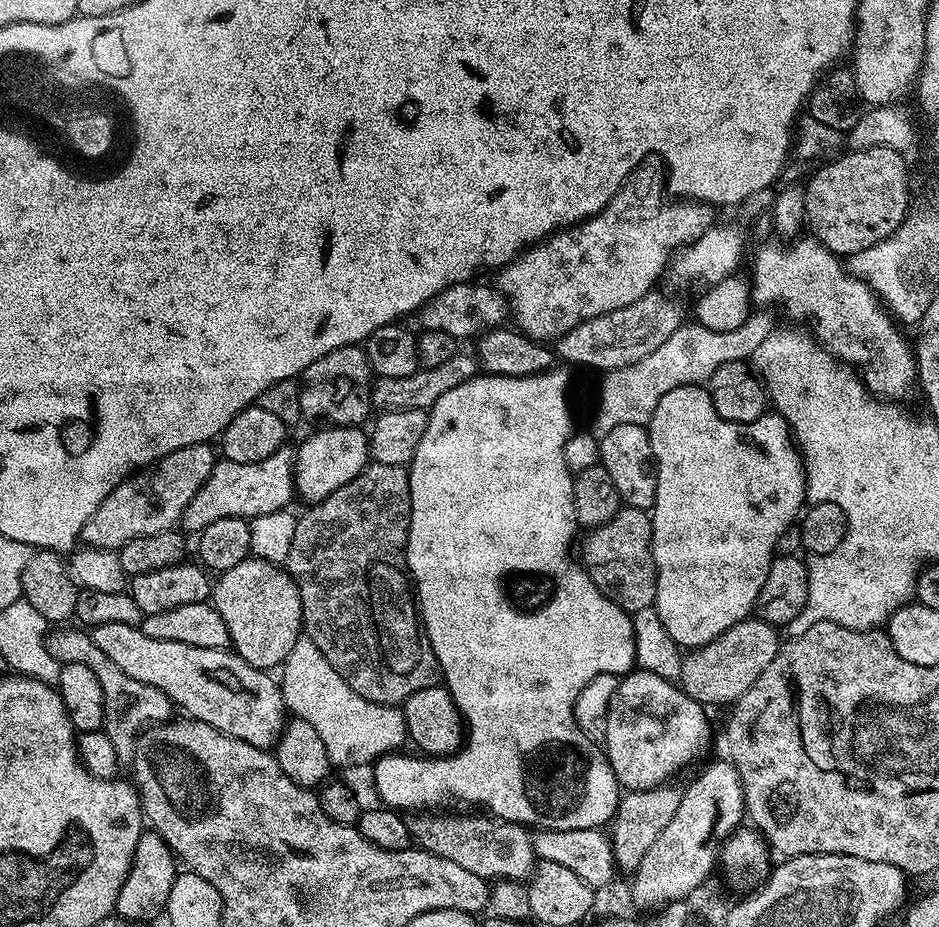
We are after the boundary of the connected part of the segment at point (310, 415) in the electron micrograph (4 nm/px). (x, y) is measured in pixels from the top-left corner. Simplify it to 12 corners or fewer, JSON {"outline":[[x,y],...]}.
{"outline":[[363,347],[318,358],[302,373],[303,419],[333,428],[374,412]]}

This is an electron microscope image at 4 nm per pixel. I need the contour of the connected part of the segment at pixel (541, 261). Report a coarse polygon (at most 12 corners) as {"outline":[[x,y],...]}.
{"outline":[[648,156],[596,216],[499,269],[555,342],[653,291],[714,224]]}

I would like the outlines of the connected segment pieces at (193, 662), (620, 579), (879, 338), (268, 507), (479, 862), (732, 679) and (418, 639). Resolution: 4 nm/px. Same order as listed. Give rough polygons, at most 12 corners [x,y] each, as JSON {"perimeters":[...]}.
{"perimeters":[[[106,622],[94,646],[191,719],[275,749],[275,675]],[[624,506],[579,559],[623,612],[656,603],[651,515]],[[811,234],[761,243],[751,299],[812,320],[873,396],[918,384],[913,345]],[[296,454],[217,459],[179,527],[283,512],[296,496]],[[488,814],[414,820],[414,840],[489,882],[527,881],[532,832]],[[749,618],[691,649],[678,687],[700,704],[731,706],[782,643]],[[408,469],[299,513],[303,631],[362,698],[441,683],[406,549]]]}

